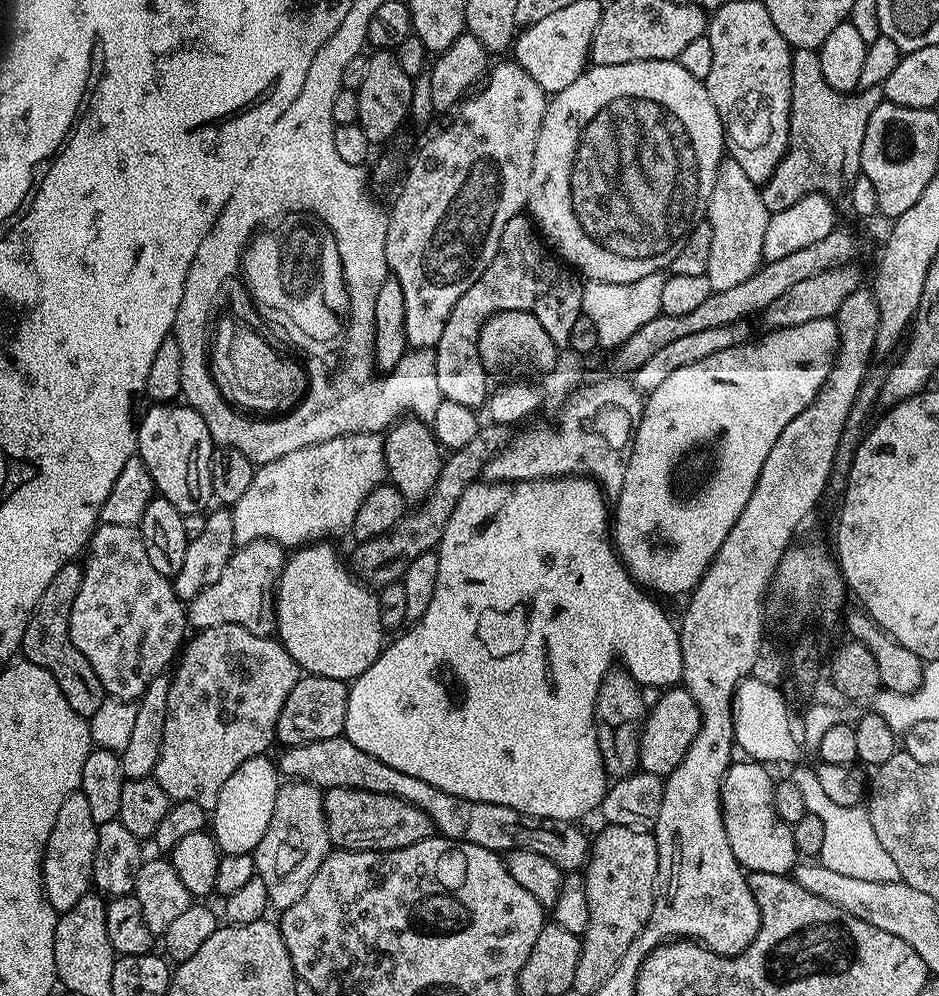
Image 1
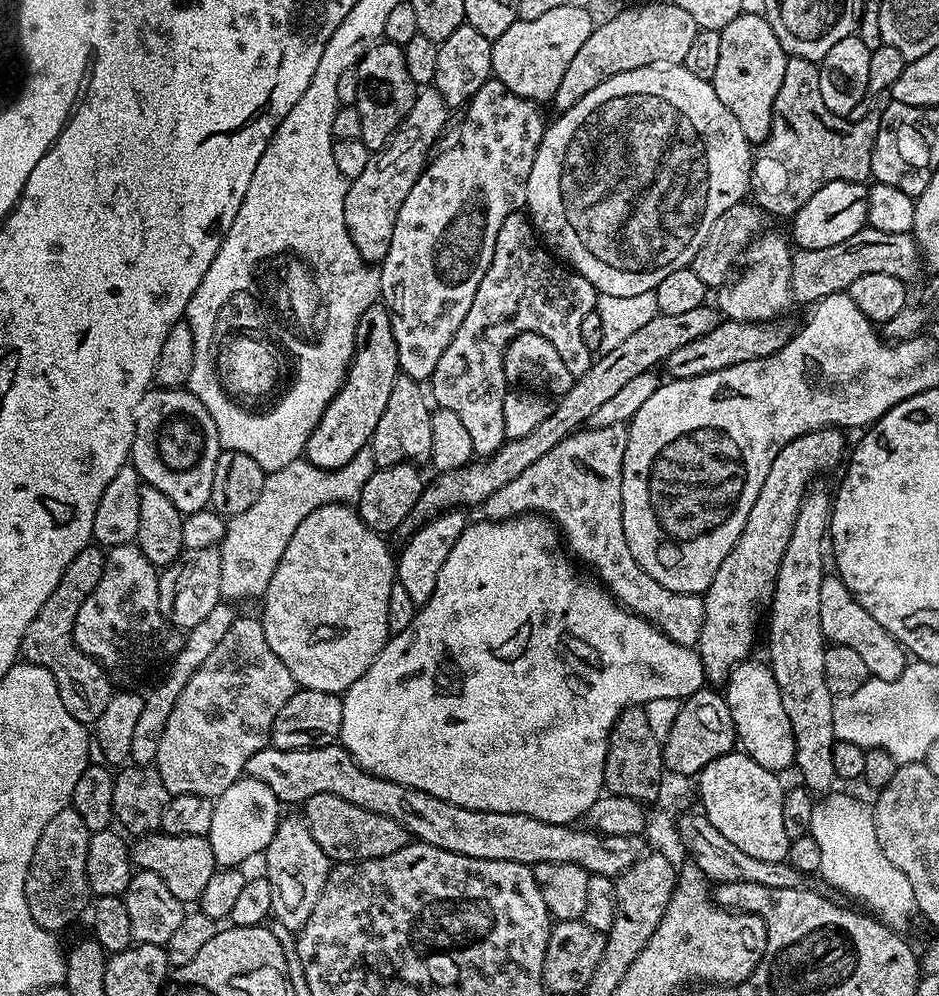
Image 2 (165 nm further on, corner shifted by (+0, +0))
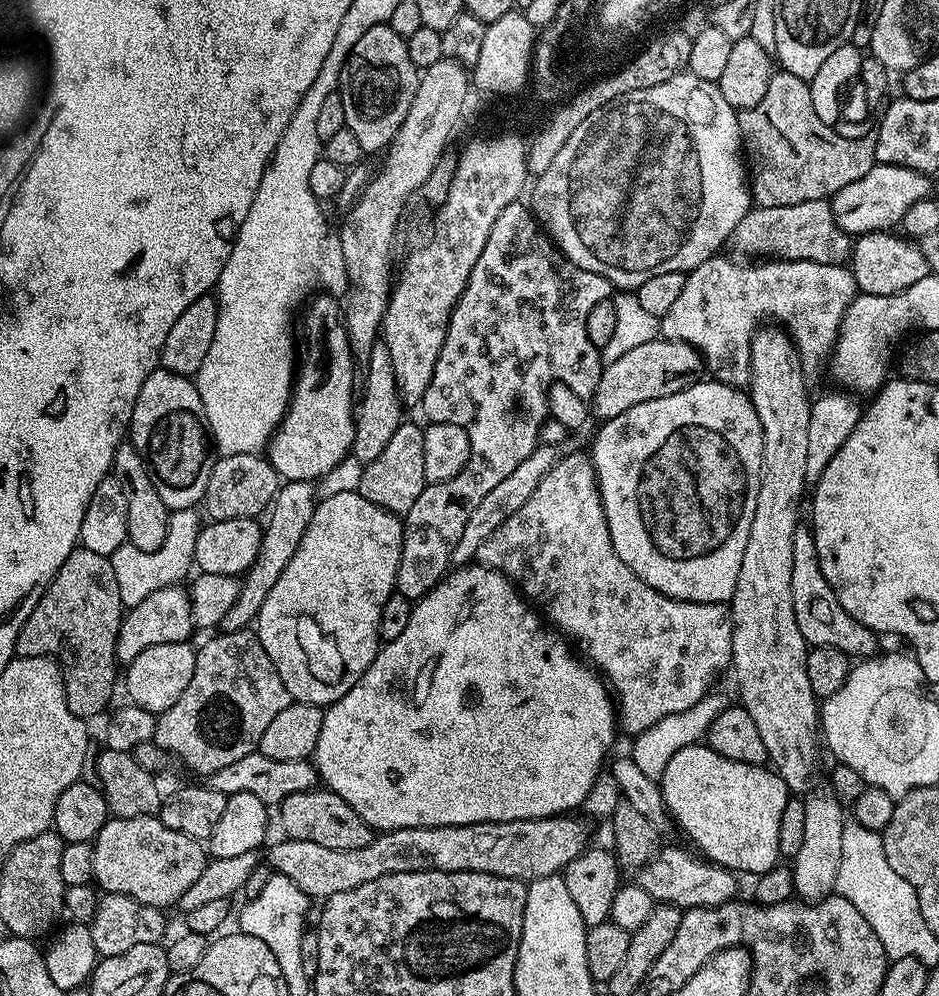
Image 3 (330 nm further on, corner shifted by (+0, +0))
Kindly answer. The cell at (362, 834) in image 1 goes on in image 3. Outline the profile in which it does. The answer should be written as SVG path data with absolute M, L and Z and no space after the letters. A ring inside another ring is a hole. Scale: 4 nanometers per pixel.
M313 790L283 797L278 805L280 828L290 840L301 840L330 850L362 850L374 839L373 825L368 824L337 792Z

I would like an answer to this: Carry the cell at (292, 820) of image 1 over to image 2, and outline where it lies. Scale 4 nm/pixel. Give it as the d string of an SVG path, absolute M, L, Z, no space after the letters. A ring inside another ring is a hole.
M299 815L288 816L276 832L271 833L266 851L263 853L264 868L268 881L272 884L272 916L275 923L286 926L286 930L299 933L306 926L310 914L314 914L314 906L318 906L318 898L322 894L324 884L328 880L330 861L328 856L310 838L307 828Z

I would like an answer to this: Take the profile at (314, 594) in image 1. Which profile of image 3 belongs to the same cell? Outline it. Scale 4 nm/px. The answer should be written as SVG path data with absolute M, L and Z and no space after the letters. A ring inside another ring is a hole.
M359 491L336 492L317 503L314 514L310 518L310 526L306 526L306 534L302 534L302 540L294 550L294 556L290 562L286 562L286 570L282 570L282 576L266 594L266 602L262 602L262 610L256 615L254 631L256 637L262 642L262 650L270 654L270 662L274 662L274 670L278 670L278 678L282 678L282 686L292 696L297 704L318 704L327 706L336 704L352 689L354 682L362 678L362 674L370 665L376 663L376 655L382 648L380 639L380 619L382 618L382 606L386 606L386 598L390 598L397 591L396 570L400 566L402 554L402 542L404 541L404 526L401 517L394 512L385 512L383 508L374 506L366 498L360 496Z

